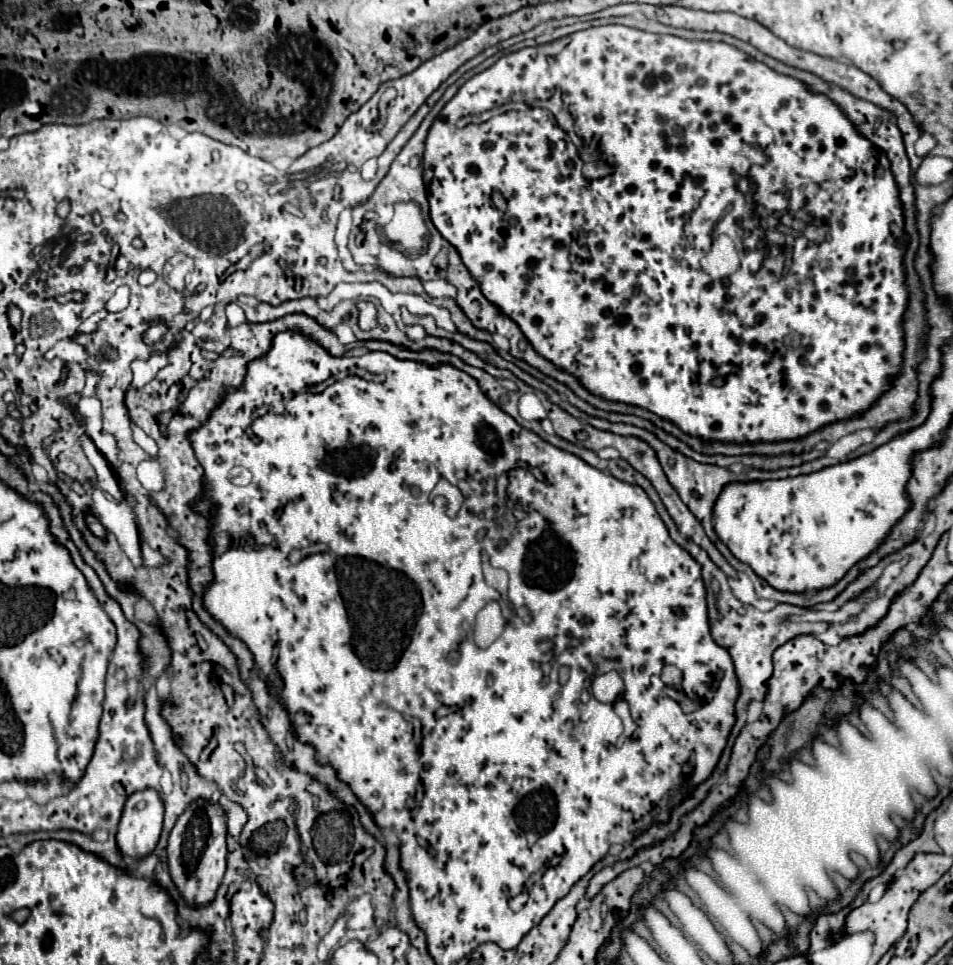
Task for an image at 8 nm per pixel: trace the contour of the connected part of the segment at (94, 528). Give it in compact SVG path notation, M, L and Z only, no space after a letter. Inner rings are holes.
M87 514L87 516L85 516L85 524L87 524L87 528L89 528L97 538L101 538L101 540L107 538L107 530L105 530L105 526L99 522L97 516Z

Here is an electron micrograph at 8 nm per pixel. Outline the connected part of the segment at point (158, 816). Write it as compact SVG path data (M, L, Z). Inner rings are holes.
M141 790L127 798L119 830L117 848L123 856L143 858L157 846L163 826L163 800L157 790Z

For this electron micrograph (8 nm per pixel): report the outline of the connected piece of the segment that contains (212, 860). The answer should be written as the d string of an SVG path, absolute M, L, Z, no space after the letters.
M195 800L173 826L167 846L167 866L175 888L189 906L199 908L213 902L225 874L225 836L225 816L219 814L219 806L215 802L205 800Z

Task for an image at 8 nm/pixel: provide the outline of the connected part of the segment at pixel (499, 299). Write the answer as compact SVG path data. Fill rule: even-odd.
M627 26L587 28L563 38L561 42L563 44L559 52L553 50L551 42L535 48L521 48L517 52L501 56L491 68L473 76L459 88L459 92L445 104L427 134L425 170L433 170L433 180L427 192L431 220L441 236L459 250L465 266L469 268L473 278L479 280L483 296L519 324L527 340L541 356L551 360L557 368L563 368L577 376L591 394L647 408L657 416L671 420L691 436L721 442L795 440L811 434L813 430L829 422L845 420L853 414L865 412L889 388L889 378L899 374L903 352L903 310L907 302L907 292L905 272L899 256L905 254L905 248L899 248L901 254L897 254L897 246L889 228L891 224L903 224L903 212L899 206L901 202L895 178L889 172L887 156L883 156L873 144L869 144L869 140L865 140L855 130L847 116L827 96L809 92L803 82L773 72L769 66L749 58L745 52L725 42L683 40L677 36L651 34ZM556 86L561 90L563 106L571 112L573 118L585 118L585 124L603 126L599 148L605 160L615 168L611 176L587 180L581 174L583 162L575 146L569 142L567 134L555 126L555 120L549 111L542 108L530 107L521 112L511 110L479 126L455 126L457 114L477 114L493 106L503 106L507 102L532 105L551 98ZM747 146L759 150L763 162L767 162L767 178L771 178L771 182L767 186L767 198L763 200L755 198L755 188L745 182L745 176L737 174L737 158L731 158L733 150L747 150ZM879 164L883 166L883 172L876 173ZM497 192L505 200L505 206L501 208L493 202L493 194ZM881 198L889 198L889 204L881 206ZM683 214L689 216L689 222L683 220ZM719 234L727 234L735 240L741 256L741 266L729 278L713 280L707 272L701 270L699 260L707 254L709 244ZM701 360L711 362L715 368L725 362L733 362L737 370L727 374L723 382L715 378L707 386L701 382L699 374ZM813 390L825 390L825 394L813 398Z

